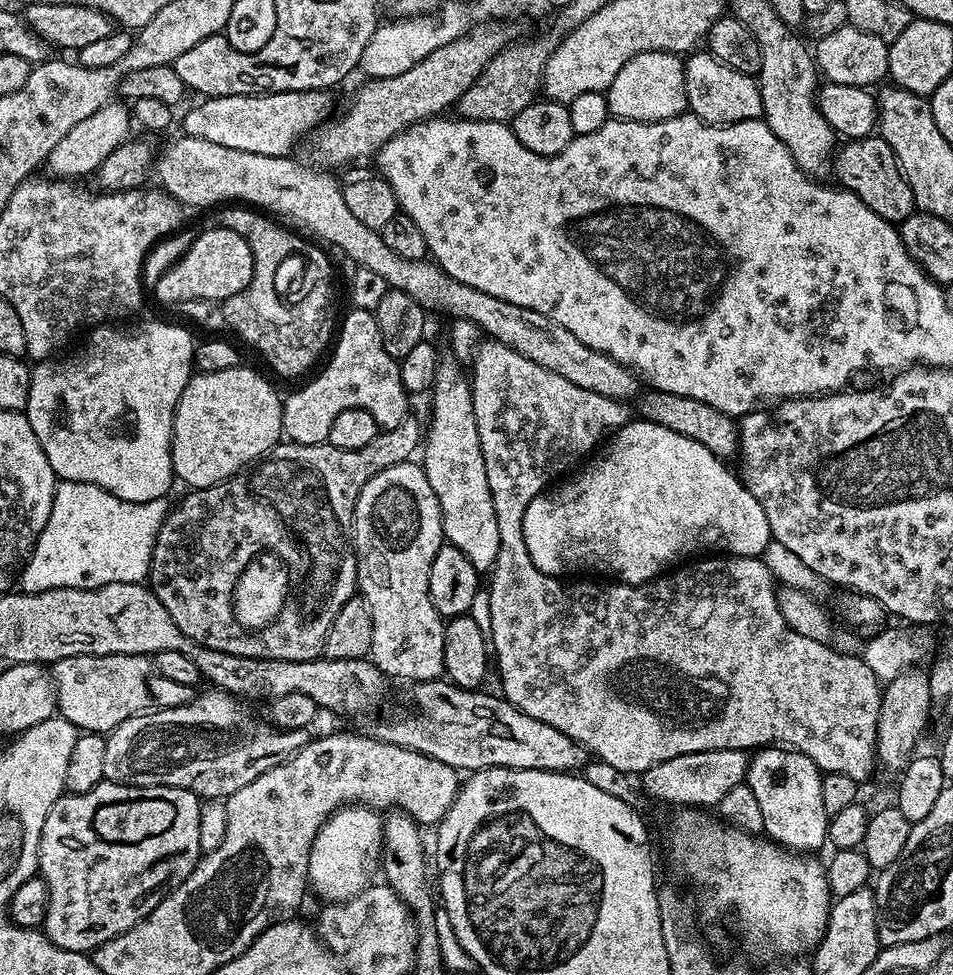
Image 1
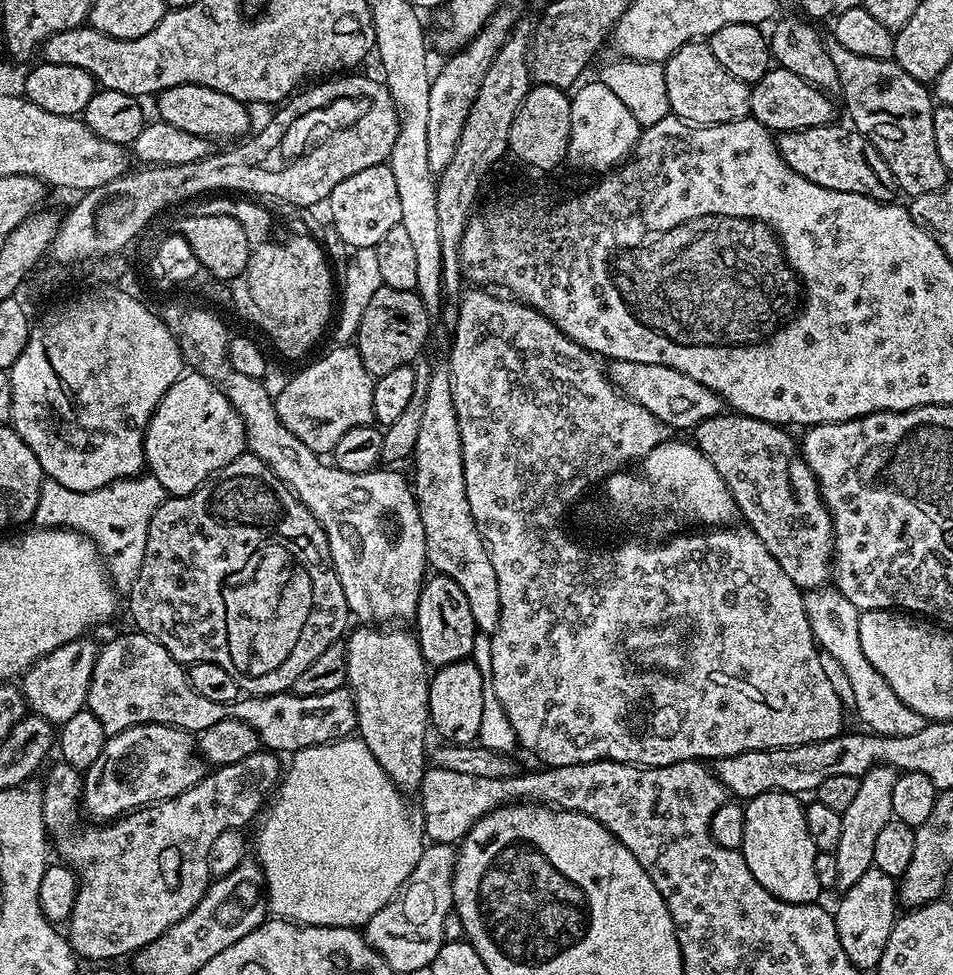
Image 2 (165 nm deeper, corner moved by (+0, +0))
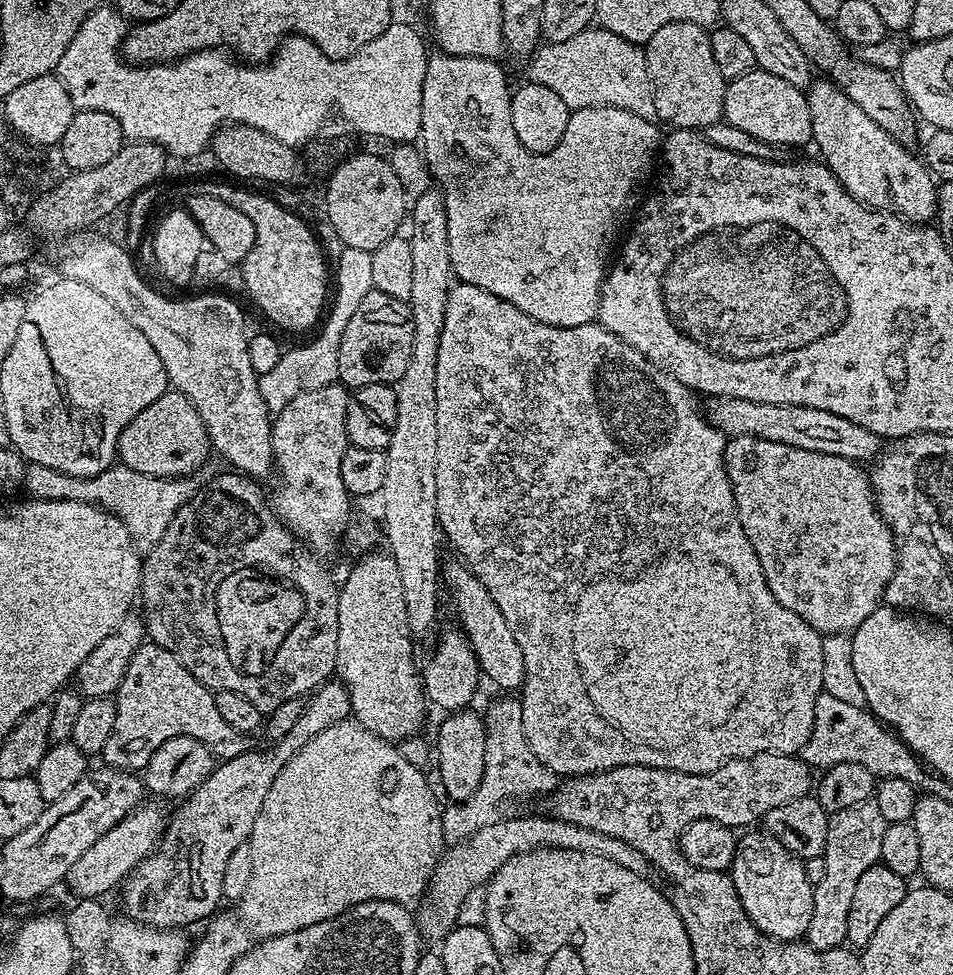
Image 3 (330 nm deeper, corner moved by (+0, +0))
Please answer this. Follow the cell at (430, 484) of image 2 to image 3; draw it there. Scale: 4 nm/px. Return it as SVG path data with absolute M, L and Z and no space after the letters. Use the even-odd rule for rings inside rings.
M459 558L445 563L442 568L442 580L452 591L452 598L460 614L462 630L467 636L470 646L476 655L485 681L493 680L505 693L512 694L524 687L524 663L522 650L518 647L510 626L506 626L506 618L502 618L502 610L498 610L498 602L490 598L486 586L472 573L471 568Z

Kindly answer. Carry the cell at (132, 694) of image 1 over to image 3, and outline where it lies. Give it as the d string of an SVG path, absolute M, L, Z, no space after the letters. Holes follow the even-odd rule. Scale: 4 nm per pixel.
M145 642L134 658L130 658L126 678L122 678L114 699L114 734L110 734L110 742L106 742L102 753L103 763L109 768L143 770L158 746L179 735L188 735L207 744L214 757L221 761L249 751L249 737L236 732L234 726L229 726L222 714L218 714L215 695L198 682L170 650L157 644Z

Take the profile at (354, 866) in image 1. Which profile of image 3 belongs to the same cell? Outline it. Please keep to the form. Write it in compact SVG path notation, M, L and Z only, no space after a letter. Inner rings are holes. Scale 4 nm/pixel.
M351 719L338 722L322 730L322 734L310 738L310 742L306 742L306 746L302 746L302 750L298 750L298 754L294 754L290 762L286 762L278 778L274 778L274 786L270 786L270 794L266 794L266 802L262 802L258 822L254 822L254 830L248 838L254 867L251 872L250 886L238 901L240 919L255 935L257 932L257 937L267 938L302 930L318 922L326 922L362 902L389 900L395 904L408 906L411 905L411 900L419 901L425 895L432 875L432 865L435 865L440 858L442 849L445 847L444 840L446 841L446 820L445 817L440 817L440 804L436 801L436 796L432 793L432 788L424 775L421 769L410 766L410 762L402 758L399 747L393 741L383 740L378 734L366 730Z

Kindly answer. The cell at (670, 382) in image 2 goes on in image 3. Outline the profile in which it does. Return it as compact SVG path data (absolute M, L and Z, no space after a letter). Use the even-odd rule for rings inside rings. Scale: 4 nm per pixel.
M712 398L707 403L706 412L712 423L729 437L766 438L766 442L782 442L782 446L798 446L798 450L834 454L834 458L857 462L875 461L882 451L882 437L866 430L866 426L858 426L858 422L850 422L850 418L842 418L842 414L830 414L830 410L727 398Z

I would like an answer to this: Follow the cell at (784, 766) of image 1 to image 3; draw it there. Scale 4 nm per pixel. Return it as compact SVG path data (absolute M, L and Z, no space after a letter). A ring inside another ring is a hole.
M756 830L745 831L739 837L736 846L736 856L732 860L730 869L734 890L738 890L738 898L757 930L763 932L772 940L781 942L799 941L807 933L810 926L810 914L814 910L814 898L812 897L814 886L807 880L804 861L792 855L791 852L787 852L773 836L752 831Z

